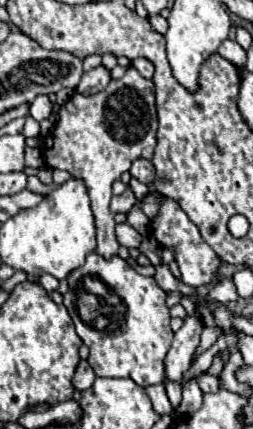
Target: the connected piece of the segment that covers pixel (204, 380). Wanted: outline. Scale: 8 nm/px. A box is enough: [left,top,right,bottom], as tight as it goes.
[196,373,220,393]

